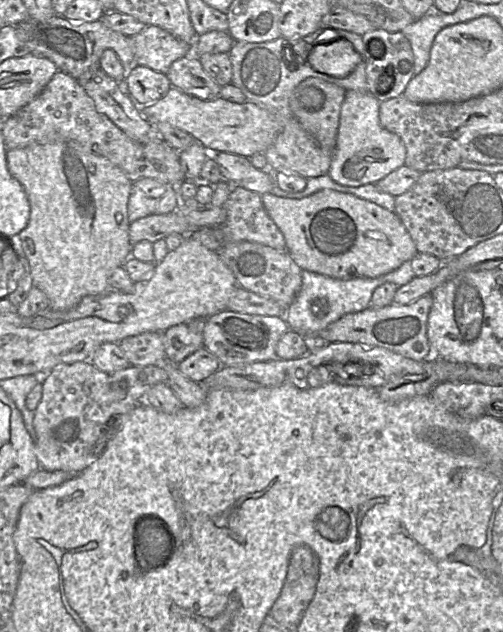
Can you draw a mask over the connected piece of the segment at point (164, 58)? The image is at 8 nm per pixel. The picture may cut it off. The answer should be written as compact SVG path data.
M147 25L131 37L135 63L164 74L170 65L184 57L190 48L187 42L154 25Z

